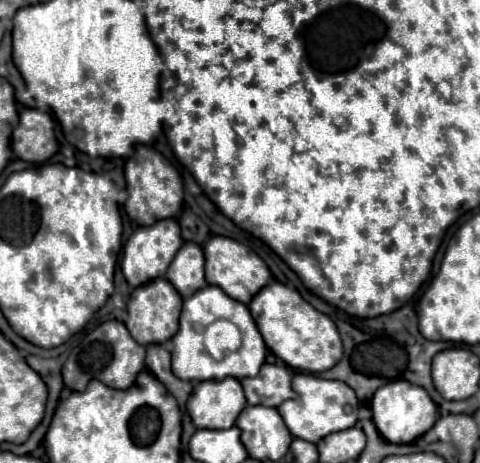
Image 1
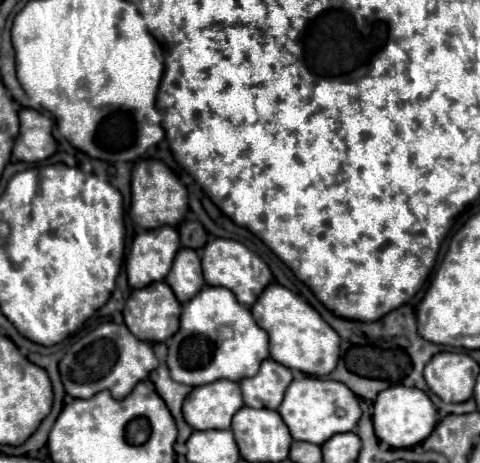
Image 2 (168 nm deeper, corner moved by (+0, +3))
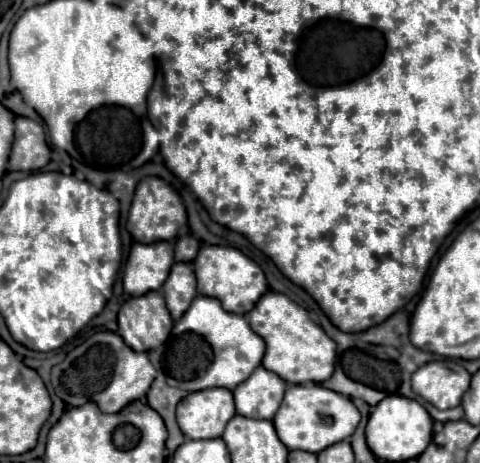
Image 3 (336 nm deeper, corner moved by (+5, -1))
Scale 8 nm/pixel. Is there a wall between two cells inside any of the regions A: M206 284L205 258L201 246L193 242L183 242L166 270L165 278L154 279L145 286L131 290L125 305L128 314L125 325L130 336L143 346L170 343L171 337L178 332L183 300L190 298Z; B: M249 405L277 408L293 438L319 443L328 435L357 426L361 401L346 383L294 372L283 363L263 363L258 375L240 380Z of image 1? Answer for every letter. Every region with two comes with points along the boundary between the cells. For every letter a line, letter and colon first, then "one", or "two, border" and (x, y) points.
A: two, border (164, 278), (173, 288), (183, 299)
B: two, border (295, 372), (290, 381), (294, 396), (276, 407)

